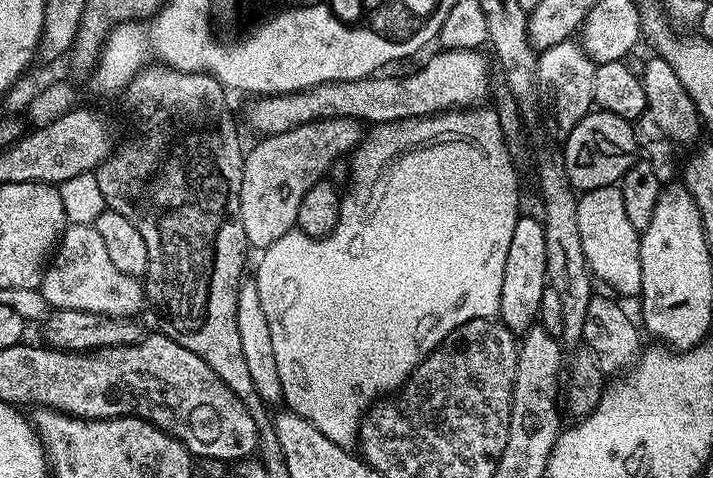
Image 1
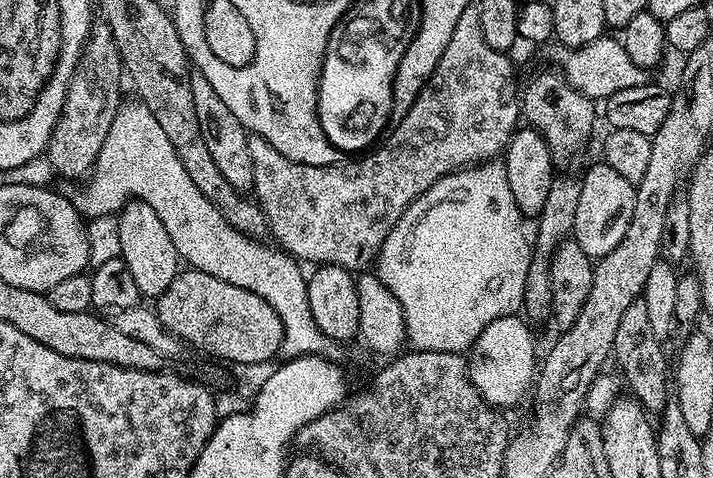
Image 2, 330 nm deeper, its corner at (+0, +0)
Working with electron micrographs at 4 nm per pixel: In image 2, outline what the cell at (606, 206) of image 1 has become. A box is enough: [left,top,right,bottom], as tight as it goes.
[571,162,636,258]

